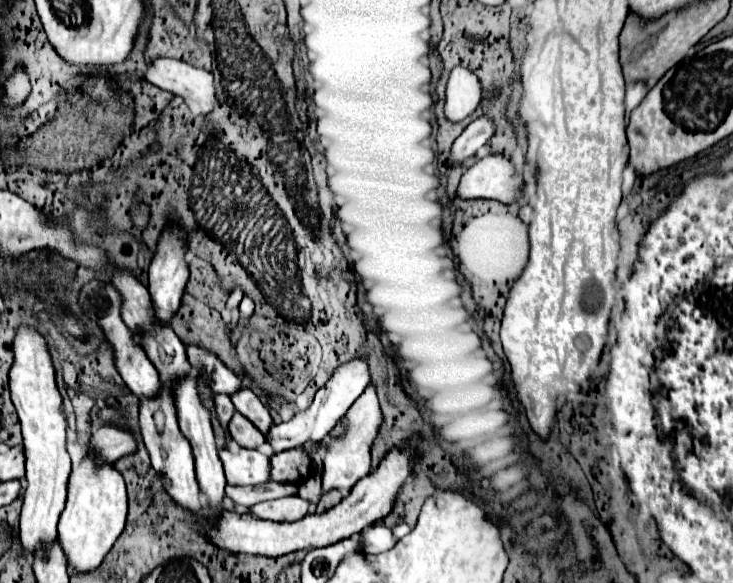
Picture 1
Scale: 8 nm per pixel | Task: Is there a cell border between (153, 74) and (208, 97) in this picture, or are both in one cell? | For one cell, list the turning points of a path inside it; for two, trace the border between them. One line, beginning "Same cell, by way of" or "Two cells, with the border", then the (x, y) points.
Same cell, by way of (186, 80)

